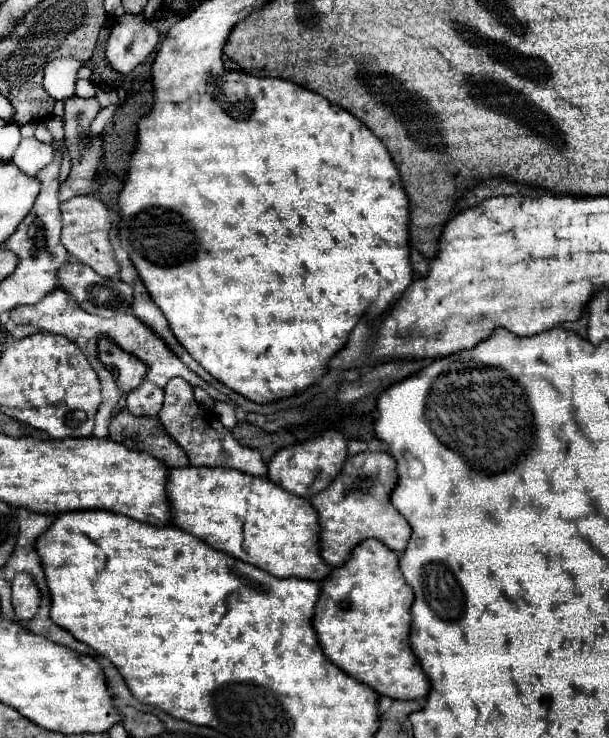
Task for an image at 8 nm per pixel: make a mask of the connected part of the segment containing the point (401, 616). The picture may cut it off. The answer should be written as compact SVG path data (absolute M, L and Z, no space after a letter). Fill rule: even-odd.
M363 540L351 550L343 566L321 582L321 596L313 614L313 630L323 654L351 678L393 700L419 700L429 692L427 676L409 644L409 608L413 592L399 572L399 556L379 540Z

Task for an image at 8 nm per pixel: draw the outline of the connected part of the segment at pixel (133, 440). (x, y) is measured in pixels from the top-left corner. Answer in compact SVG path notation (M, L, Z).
M125 408L111 418L109 438L129 450L147 452L169 468L189 466L187 454L171 440L159 418L137 418Z

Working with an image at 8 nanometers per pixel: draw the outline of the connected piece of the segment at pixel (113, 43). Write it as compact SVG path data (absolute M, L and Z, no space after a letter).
M123 14L115 20L107 42L107 60L117 72L131 72L139 66L157 46L159 32L157 28L139 14Z

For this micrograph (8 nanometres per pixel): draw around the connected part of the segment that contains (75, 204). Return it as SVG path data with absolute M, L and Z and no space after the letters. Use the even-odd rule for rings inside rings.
M75 196L67 202L61 202L61 214L63 214L63 232L61 242L67 248L69 256L75 258L81 264L91 266L97 274L105 278L113 278L119 272L119 266L115 262L111 244L109 244L109 212L105 204L95 196Z

